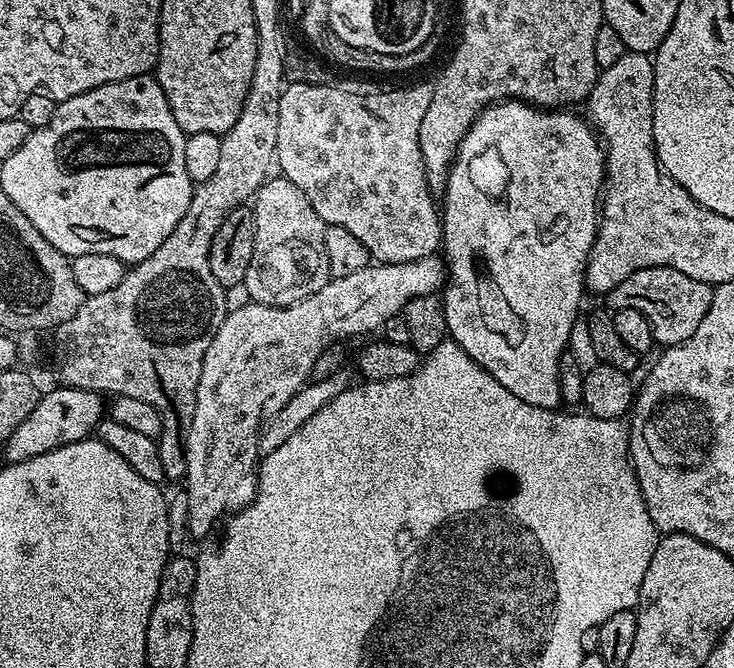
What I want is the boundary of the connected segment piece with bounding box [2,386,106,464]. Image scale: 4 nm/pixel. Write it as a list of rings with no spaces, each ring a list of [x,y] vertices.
[[[67,386],[55,387],[41,395],[38,406],[30,410],[30,418],[25,418],[18,425],[18,430],[14,430],[14,434],[10,434],[8,439],[3,441],[5,456],[3,459],[7,463],[26,462],[38,454],[46,454],[64,444],[89,439],[100,425],[100,421],[105,419],[106,400],[101,393]]]

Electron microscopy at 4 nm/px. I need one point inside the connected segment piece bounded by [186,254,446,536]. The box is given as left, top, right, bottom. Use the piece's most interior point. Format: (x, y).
(261, 356)

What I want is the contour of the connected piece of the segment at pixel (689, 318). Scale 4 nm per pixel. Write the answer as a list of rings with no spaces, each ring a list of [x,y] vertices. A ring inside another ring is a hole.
[[[643,268],[630,274],[630,278],[622,278],[622,282],[606,294],[606,304],[612,310],[629,308],[638,310],[638,314],[646,314],[656,344],[671,346],[686,342],[686,338],[698,330],[698,322],[702,322],[706,310],[710,310],[712,289],[713,285],[698,282],[673,268]]]

